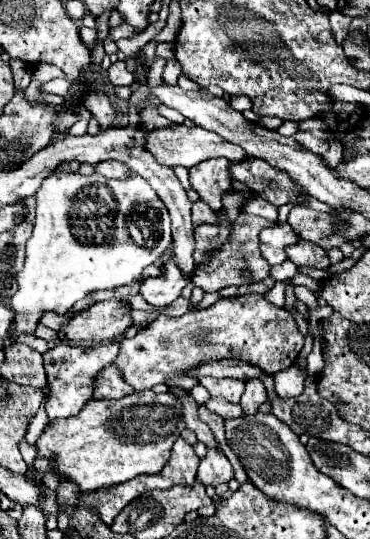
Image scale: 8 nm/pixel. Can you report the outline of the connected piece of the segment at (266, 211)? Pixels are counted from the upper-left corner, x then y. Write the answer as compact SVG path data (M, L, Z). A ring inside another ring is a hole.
M255 198L253 202L247 202L243 212L259 214L259 216L263 216L267 220L273 220L273 222L277 222L277 216L279 216L279 208L275 204L271 204L271 202L267 202L265 198Z

